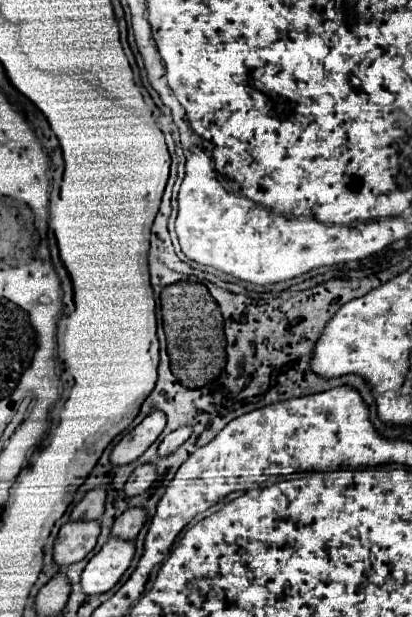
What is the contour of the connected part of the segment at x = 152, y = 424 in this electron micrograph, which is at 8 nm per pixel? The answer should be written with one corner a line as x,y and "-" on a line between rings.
163,411
149,413
133,431
129,431
113,447
111,463
115,467
133,463
137,457
141,457
153,445
153,441
161,435
163,429
165,429
165,415
163,415

